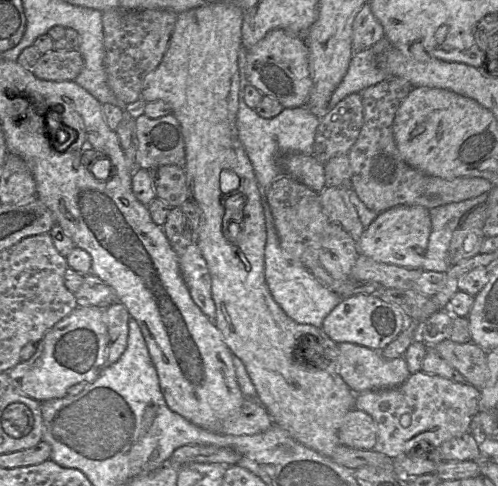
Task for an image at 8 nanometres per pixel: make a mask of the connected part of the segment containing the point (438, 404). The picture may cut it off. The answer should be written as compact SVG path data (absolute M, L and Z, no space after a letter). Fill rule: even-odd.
M423 371L410 374L407 380L398 386L357 394L354 407L366 412L376 423L377 439L373 450L392 459L418 448L437 448L445 441L470 432L471 422L481 410L480 391L474 386L456 383Z

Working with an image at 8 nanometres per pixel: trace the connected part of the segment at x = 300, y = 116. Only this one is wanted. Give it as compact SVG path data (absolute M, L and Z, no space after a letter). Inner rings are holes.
M239 88L239 107L236 117L236 127L239 139L252 164L259 189L265 192L272 182L280 175L286 176L280 170L278 159L286 153L302 153L312 155L316 129L320 122L320 115L311 112L307 107L284 108L277 116L265 119L260 117L255 109L248 107L241 97Z

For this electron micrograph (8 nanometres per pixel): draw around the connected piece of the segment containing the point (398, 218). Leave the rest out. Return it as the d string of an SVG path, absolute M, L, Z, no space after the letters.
M400 205L385 210L366 227L356 242L359 253L372 260L408 269L421 269L431 233L431 218L427 208Z

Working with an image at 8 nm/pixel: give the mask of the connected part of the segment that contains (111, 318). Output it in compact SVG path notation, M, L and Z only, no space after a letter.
M118 301L103 310L108 333L107 365L111 365L126 350L130 315L126 307Z

